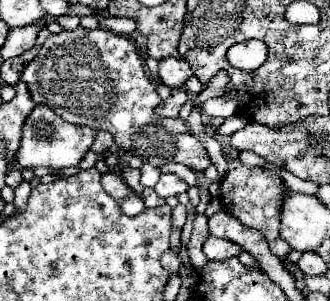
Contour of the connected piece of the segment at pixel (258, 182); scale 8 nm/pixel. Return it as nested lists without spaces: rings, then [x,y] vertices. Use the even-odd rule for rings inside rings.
[[[239,158],[229,160],[229,168],[225,178],[221,180],[221,194],[219,200],[223,204],[223,210],[227,210],[231,216],[235,216],[241,224],[247,224],[247,228],[257,228],[263,232],[265,240],[269,242],[269,248],[275,256],[281,260],[289,254],[289,244],[279,238],[279,226],[281,226],[281,204],[285,198],[285,182],[271,170],[259,168],[259,166],[245,166]]]

